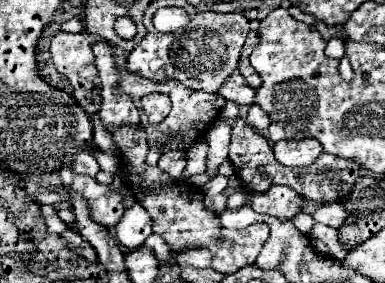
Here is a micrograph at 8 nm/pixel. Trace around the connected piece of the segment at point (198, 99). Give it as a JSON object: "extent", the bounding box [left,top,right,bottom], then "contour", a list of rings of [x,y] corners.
{"extent":[110,46,224,152],"contour":[[[110,46],[112,52],[114,52],[114,60],[116,60],[116,68],[118,68],[118,74],[120,74],[120,84],[118,84],[118,92],[122,92],[122,86],[124,86],[124,92],[128,96],[144,96],[148,92],[162,92],[166,96],[172,98],[172,112],[166,116],[166,122],[160,122],[160,124],[144,124],[144,132],[146,132],[146,140],[148,140],[148,148],[156,148],[158,152],[170,152],[170,150],[180,150],[186,146],[186,132],[206,132],[206,124],[212,124],[214,118],[218,116],[220,108],[224,106],[224,98],[220,94],[212,94],[212,92],[196,92],[192,88],[186,88],[184,84],[180,84],[178,80],[164,80],[164,82],[156,82],[156,80],[146,80],[144,76],[140,74],[132,74],[128,68],[126,68],[126,52],[118,46]]]}

